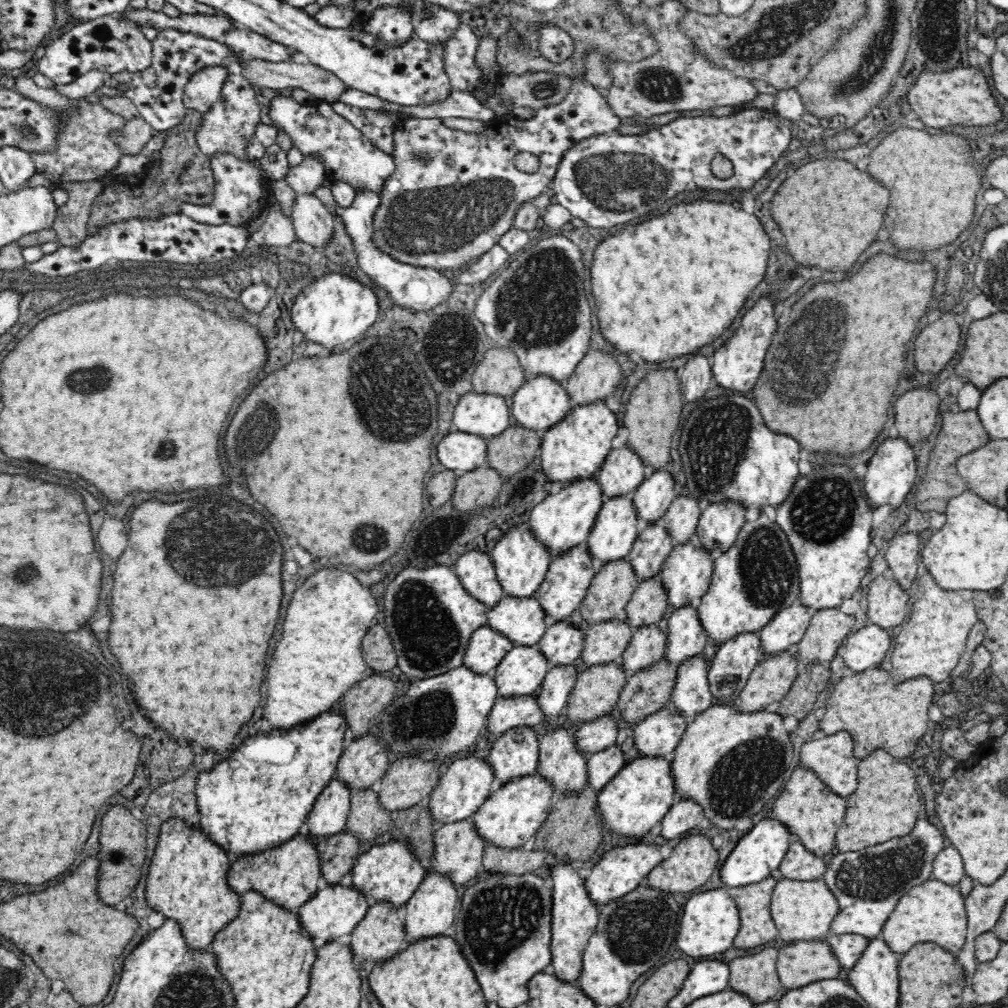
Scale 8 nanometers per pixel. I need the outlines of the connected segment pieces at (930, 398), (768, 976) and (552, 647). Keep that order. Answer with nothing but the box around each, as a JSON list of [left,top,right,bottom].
[[894,385,939,445],[728,947,782,1004],[538,620,584,668]]

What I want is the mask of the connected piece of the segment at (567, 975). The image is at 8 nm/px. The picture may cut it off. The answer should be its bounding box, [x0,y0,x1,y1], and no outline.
[551,861,599,984]

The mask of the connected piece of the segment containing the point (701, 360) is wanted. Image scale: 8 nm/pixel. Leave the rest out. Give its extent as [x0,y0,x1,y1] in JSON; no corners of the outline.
[676,356,713,403]

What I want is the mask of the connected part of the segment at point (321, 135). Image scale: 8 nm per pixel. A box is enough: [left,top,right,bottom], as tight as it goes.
[270,95,344,156]

